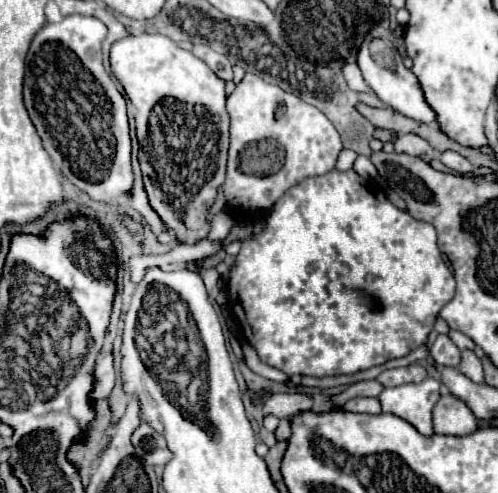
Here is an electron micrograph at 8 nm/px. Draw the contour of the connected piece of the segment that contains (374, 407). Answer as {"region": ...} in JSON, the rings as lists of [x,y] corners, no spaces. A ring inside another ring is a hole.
{"region":[[[354,397],[344,403],[344,409],[356,413],[380,413],[380,401],[376,397]]]}

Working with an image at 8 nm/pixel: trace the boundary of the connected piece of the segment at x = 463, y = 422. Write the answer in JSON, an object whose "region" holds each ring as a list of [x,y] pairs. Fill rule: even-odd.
{"region":[[[442,395],[434,407],[434,431],[440,435],[470,435],[478,429],[478,419],[468,405],[454,397]]]}

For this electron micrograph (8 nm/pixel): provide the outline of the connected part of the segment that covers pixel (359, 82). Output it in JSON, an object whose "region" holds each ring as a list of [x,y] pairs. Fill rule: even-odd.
{"region":[[[346,63],[346,65],[342,67],[342,73],[344,73],[348,85],[350,85],[354,91],[368,91],[368,85],[364,83],[362,73],[360,73],[360,69],[358,69],[356,63]]]}

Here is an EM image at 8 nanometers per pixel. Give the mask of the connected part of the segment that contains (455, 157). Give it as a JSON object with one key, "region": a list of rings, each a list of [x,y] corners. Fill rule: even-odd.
{"region":[[[444,151],[444,153],[440,155],[440,161],[442,161],[446,167],[450,167],[450,169],[462,173],[462,175],[468,175],[468,173],[474,171],[472,163],[468,163],[468,159],[464,159],[462,155],[458,155],[458,153],[454,153],[454,151]]]}

